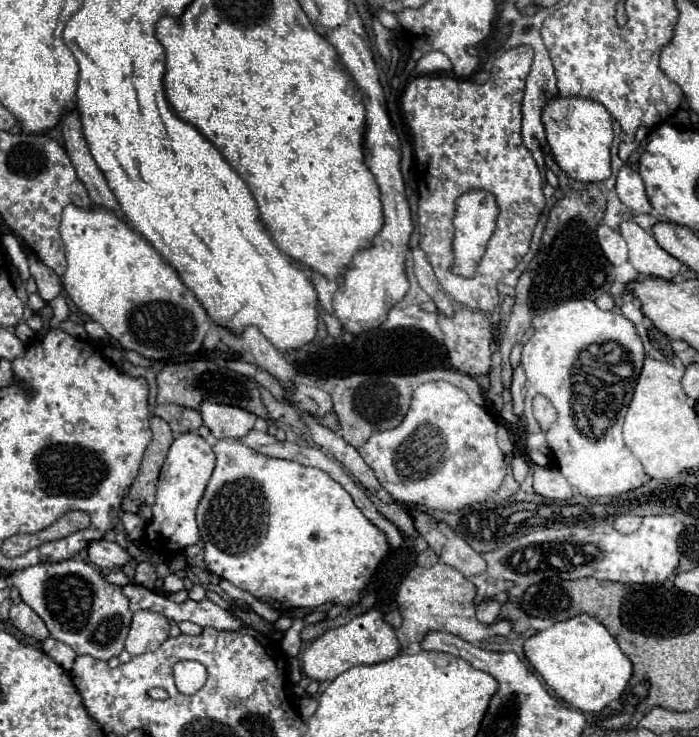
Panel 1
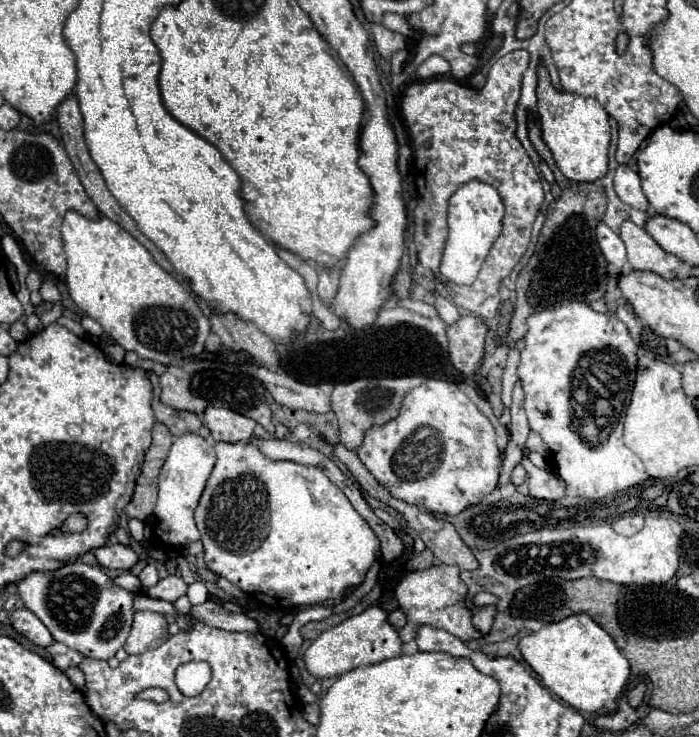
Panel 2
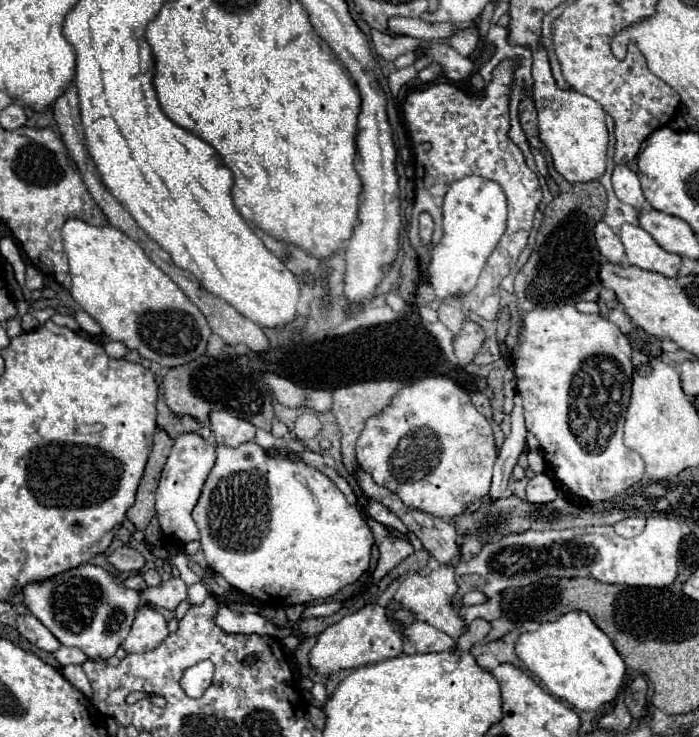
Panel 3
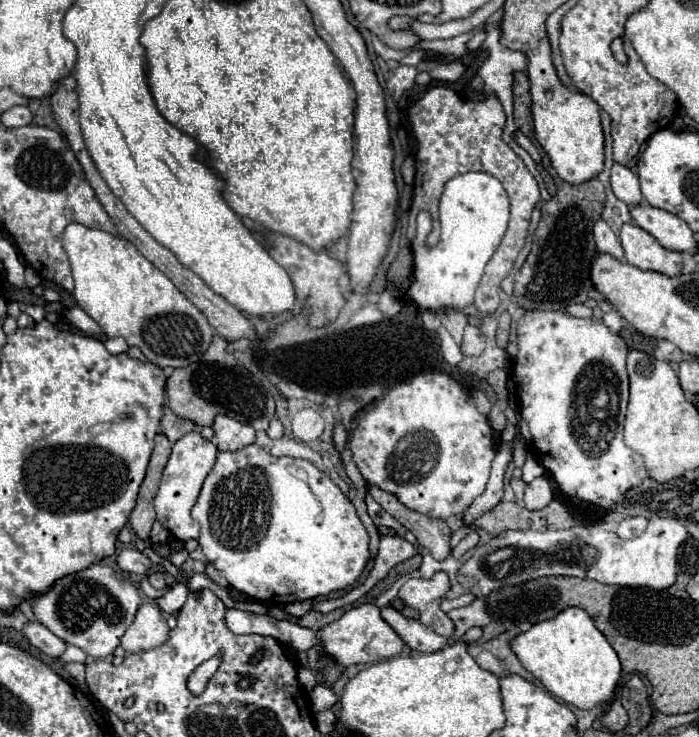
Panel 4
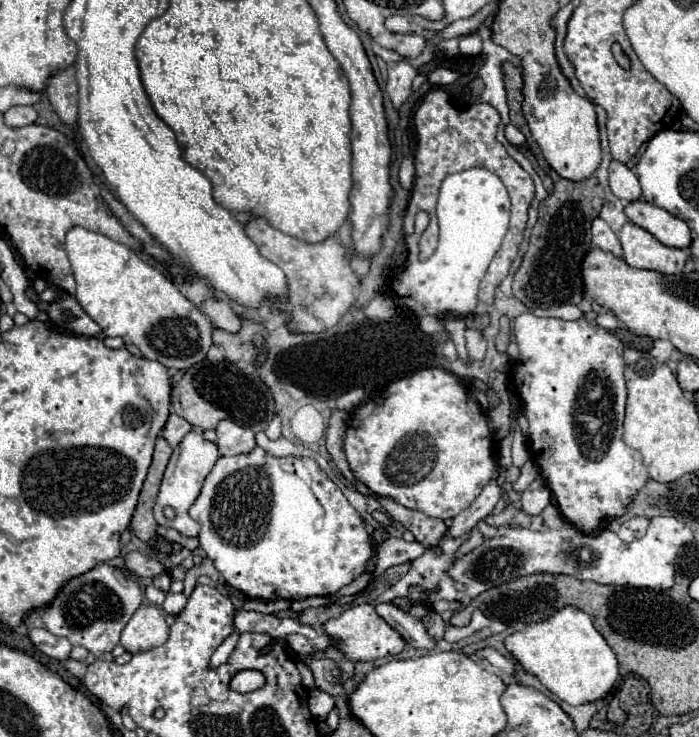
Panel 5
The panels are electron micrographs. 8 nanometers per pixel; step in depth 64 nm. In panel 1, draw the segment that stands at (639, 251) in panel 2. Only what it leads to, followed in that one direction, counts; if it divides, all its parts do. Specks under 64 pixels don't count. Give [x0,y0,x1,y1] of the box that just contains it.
[620,220,682,280]

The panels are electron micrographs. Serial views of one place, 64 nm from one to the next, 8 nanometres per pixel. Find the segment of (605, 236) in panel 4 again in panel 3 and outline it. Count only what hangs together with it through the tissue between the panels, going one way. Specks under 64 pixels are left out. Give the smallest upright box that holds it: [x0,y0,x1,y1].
[594,220,632,267]

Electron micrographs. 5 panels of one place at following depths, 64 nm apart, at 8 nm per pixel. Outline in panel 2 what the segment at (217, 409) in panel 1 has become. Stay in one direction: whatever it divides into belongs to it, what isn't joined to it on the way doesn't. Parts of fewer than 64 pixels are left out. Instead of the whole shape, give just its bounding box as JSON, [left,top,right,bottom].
[202,408,256,442]

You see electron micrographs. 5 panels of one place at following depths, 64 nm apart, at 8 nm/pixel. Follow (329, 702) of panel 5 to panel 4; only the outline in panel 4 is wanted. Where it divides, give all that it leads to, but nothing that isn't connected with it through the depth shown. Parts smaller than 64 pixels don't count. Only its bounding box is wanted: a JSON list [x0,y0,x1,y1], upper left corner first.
[308,684,338,712]

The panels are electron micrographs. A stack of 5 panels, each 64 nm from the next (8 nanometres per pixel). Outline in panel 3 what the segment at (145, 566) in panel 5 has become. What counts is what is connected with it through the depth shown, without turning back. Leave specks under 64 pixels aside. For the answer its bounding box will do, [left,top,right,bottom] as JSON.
[108,546,146,572]

